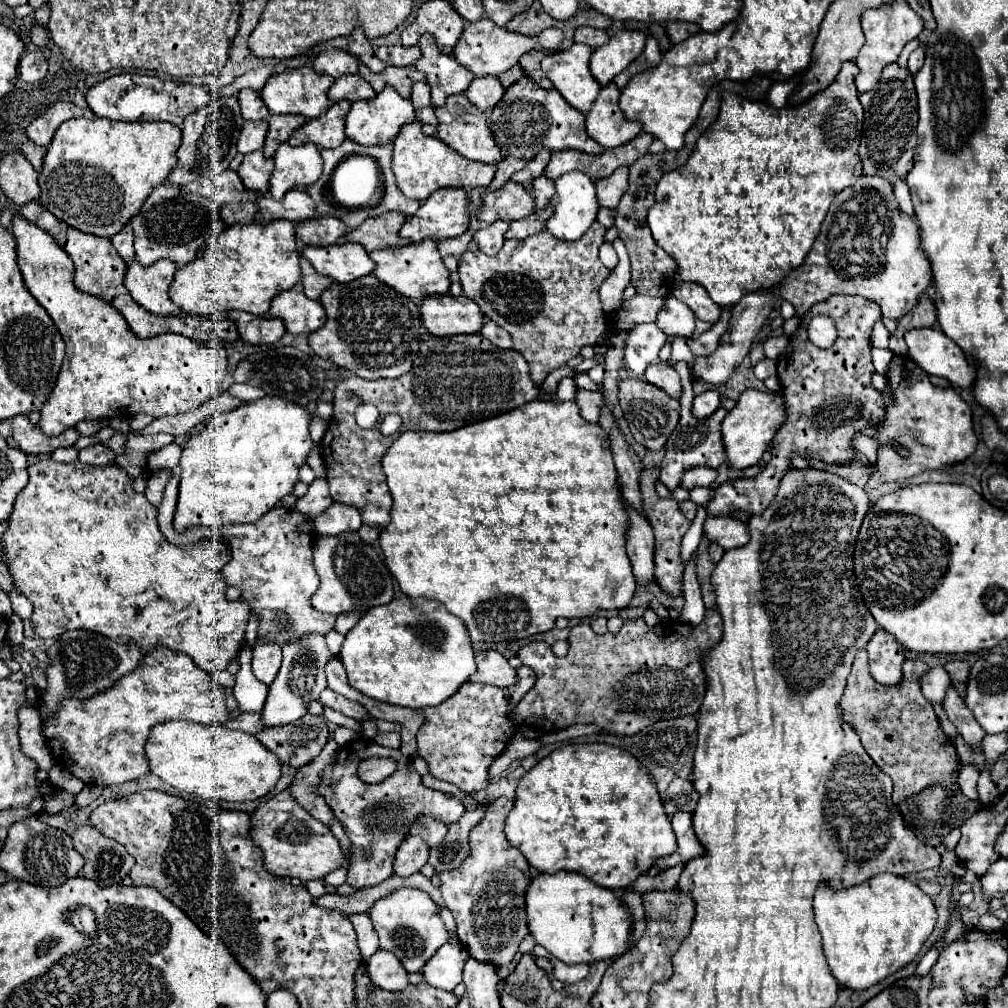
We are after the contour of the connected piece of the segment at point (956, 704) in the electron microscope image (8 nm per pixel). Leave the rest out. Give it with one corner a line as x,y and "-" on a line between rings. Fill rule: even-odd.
952,686
946,692
944,698
944,710
950,718
950,722
958,728
958,734
964,738
964,742
974,750
982,750
982,740
986,736
986,732
982,730
982,726
978,726
976,718
970,714
970,710
966,708
964,700
952,690

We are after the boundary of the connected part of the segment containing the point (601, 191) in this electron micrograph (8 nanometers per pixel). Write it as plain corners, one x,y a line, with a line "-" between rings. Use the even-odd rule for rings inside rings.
622,166
618,168
614,174
596,180
596,196
598,196
598,204
600,206
608,206
608,208
616,208
622,194
626,192
628,186
628,168

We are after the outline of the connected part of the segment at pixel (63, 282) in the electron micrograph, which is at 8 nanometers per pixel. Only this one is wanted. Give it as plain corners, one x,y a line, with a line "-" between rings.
14,216
14,228
12,234
18,242
18,266
24,276
24,284
30,290
30,294
46,308
50,318
54,320
62,340
66,342
66,356
56,380
56,386
48,398
48,402
40,408
40,428
48,436
58,436
60,432
76,426
82,420
98,420
98,418
132,418
136,414
150,414
154,418
188,412
204,404
206,400
214,398
222,390
222,380
226,376
226,350
224,344
208,342
208,344
196,344
186,336
180,334
162,334
148,340
136,338
136,334
128,328
122,314
110,306
108,302
80,292
72,278
74,278
74,266
70,256
46,234
44,230
38,230
38,226
26,222
24,218

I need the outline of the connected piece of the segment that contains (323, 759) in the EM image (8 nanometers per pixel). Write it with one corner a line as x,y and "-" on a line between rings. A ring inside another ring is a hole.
330,738
324,746
324,750
304,768
296,770
294,780
290,782
288,790
292,792
294,800
306,810
310,812
314,818
318,818
320,822
324,822
326,826
330,826
332,822
332,810
328,808
328,804
322,800
322,796
316,792
320,778
322,778
322,768
332,766
336,760
336,752
338,752
338,744
334,738

